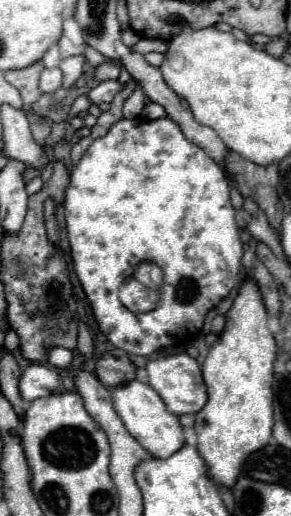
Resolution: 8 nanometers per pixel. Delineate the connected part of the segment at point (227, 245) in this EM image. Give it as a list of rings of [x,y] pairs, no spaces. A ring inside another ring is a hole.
[[[163,117],[163,119],[157,119],[157,121],[147,121],[147,119],[137,119],[137,121],[117,121],[109,131],[107,131],[107,135],[105,137],[99,137],[99,139],[95,139],[91,145],[89,145],[89,149],[85,151],[85,155],[81,157],[81,161],[75,165],[75,169],[73,171],[69,171],[69,189],[67,189],[67,195],[65,195],[65,199],[63,199],[63,203],[56,203],[65,205],[65,221],[67,225],[67,235],[69,236],[69,245],[71,245],[71,257],[73,257],[73,265],[75,265],[75,273],[77,273],[77,278],[85,291],[85,295],[87,295],[87,299],[89,299],[89,303],[91,303],[91,309],[93,309],[93,316],[97,323],[99,323],[99,329],[101,329],[101,333],[115,345],[115,347],[119,347],[119,349],[123,349],[123,351],[127,351],[127,353],[131,353],[131,355],[151,355],[151,353],[155,353],[159,347],[167,347],[167,345],[171,345],[171,343],[177,343],[177,341],[183,341],[183,339],[189,339],[189,337],[193,337],[193,335],[197,335],[199,331],[201,331],[201,327],[203,327],[203,321],[205,321],[205,315],[213,309],[213,307],[217,307],[219,305],[219,301],[221,299],[225,299],[227,295],[229,295],[229,291],[237,285],[237,279],[239,279],[239,271],[241,271],[241,257],[243,257],[243,243],[241,243],[241,239],[239,239],[239,227],[237,227],[237,223],[235,223],[235,209],[231,207],[231,199],[229,199],[229,185],[227,185],[227,177],[225,177],[225,173],[221,171],[221,167],[201,149],[201,147],[197,147],[197,145],[193,145],[191,141],[187,141],[185,139],[185,135],[181,133],[181,129],[171,121],[171,119],[167,119],[167,117]],[[139,255],[139,263],[141,261],[151,261],[151,263],[157,263],[161,269],[163,269],[163,275],[165,275],[165,281],[163,281],[163,285],[161,285],[161,301],[159,301],[159,305],[153,309],[153,311],[149,311],[149,313],[131,313],[121,301],[119,301],[119,297],[117,297],[117,289],[119,289],[119,281],[121,281],[121,277],[123,277],[123,273],[127,271],[127,267],[131,267],[131,263],[135,263],[135,257]]]

